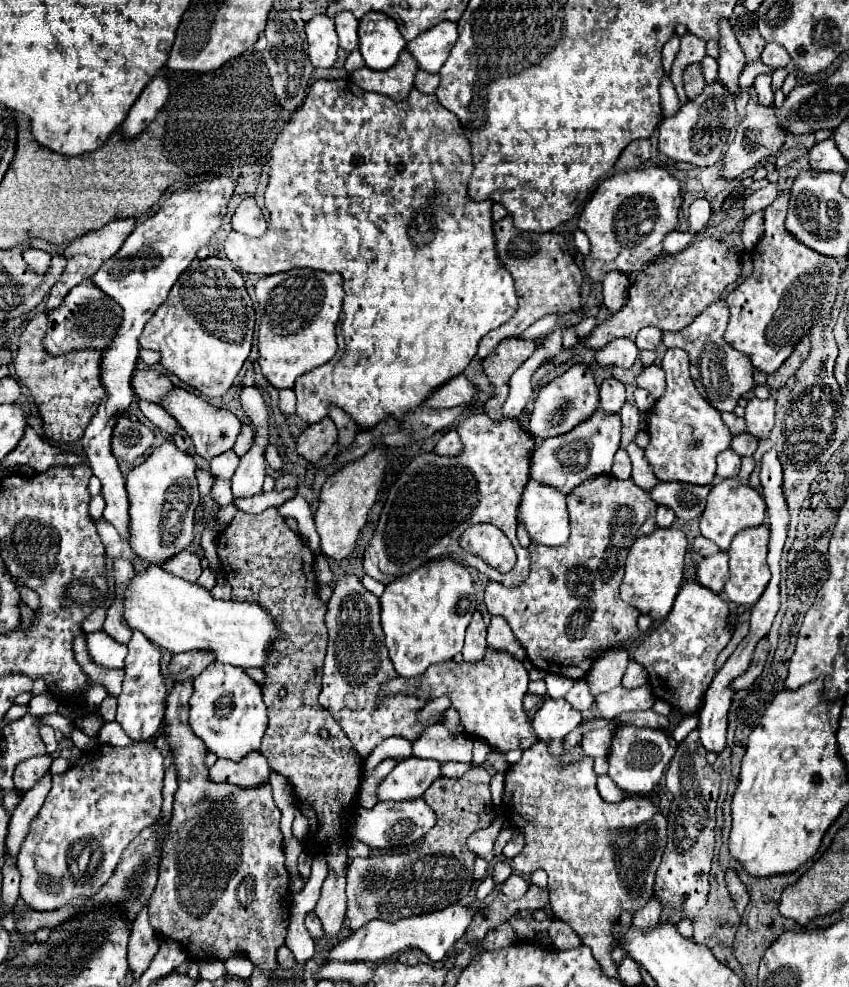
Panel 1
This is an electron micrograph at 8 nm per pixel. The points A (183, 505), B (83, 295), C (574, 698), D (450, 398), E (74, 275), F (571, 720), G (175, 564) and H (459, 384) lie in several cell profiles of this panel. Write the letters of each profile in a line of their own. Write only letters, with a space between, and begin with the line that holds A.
A
B
C
D H
E
F
G

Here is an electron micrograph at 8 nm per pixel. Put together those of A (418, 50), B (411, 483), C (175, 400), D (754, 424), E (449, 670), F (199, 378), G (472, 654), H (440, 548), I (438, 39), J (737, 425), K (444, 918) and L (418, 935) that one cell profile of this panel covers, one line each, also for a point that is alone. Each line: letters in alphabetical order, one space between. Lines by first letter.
A I
B H
C
D
E
F
G
J
K L

